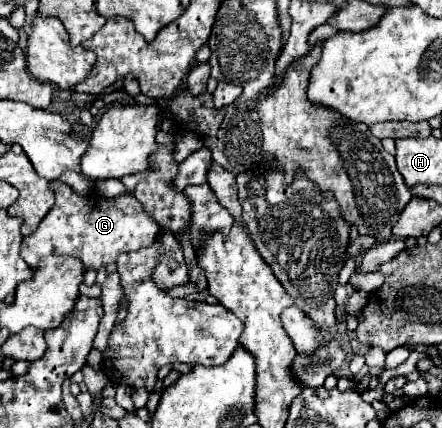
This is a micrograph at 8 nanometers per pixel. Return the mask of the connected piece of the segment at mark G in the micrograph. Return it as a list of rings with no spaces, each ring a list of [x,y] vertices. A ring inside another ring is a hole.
[[[50,183],[50,189],[54,191],[56,197],[54,207],[42,219],[40,227],[22,241],[20,255],[32,269],[36,269],[42,257],[62,253],[82,259],[84,269],[100,269],[106,267],[108,263],[116,263],[120,253],[130,253],[148,247],[158,237],[160,225],[156,225],[156,221],[152,221],[152,217],[144,213],[144,207],[132,195],[118,197],[102,197],[98,193],[80,195],[66,183]],[[124,209],[138,211],[126,213]]]

